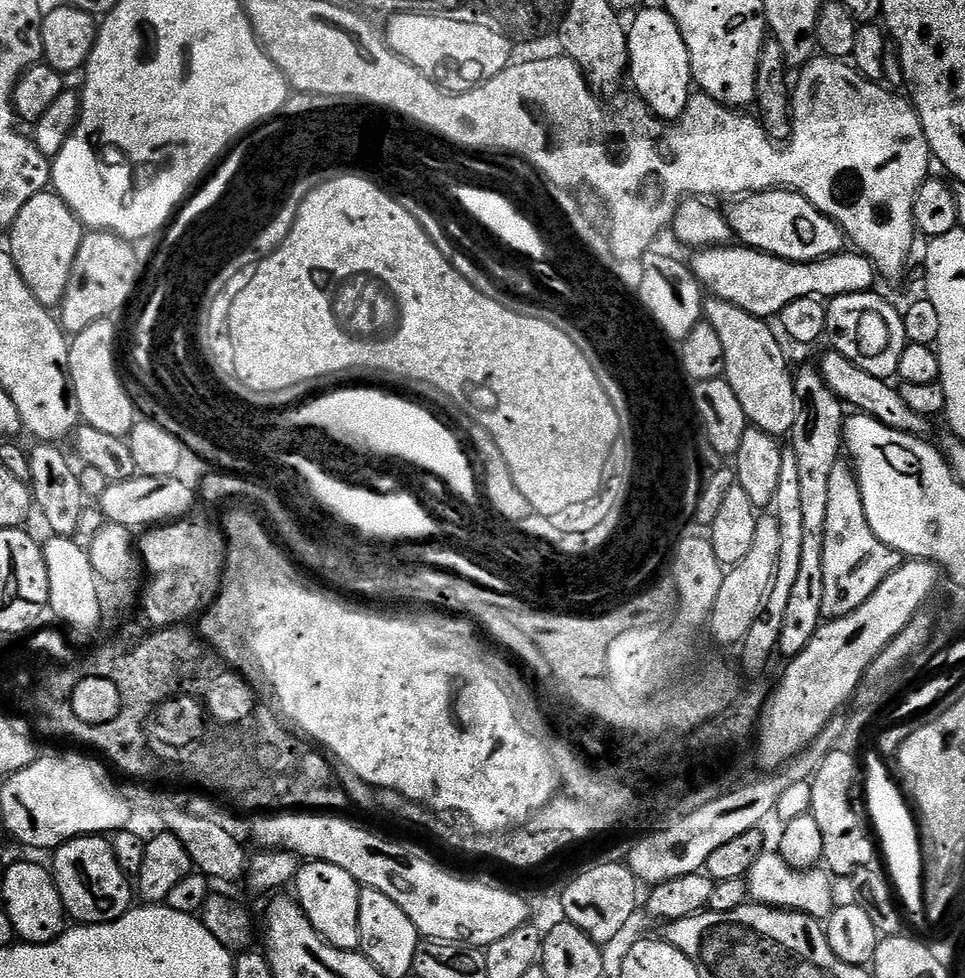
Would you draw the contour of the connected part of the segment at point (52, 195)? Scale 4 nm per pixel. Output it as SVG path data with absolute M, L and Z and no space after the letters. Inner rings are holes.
M45 190L34 194L12 223L7 247L17 270L22 274L26 286L34 298L45 308L52 310L60 304L72 267L76 265L79 244L86 233L80 219L69 210L55 191Z

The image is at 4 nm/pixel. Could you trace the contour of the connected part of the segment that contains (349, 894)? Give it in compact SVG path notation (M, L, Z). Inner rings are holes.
M321 860L301 863L294 881L295 899L314 930L331 948L341 948L344 952L355 952L360 946L358 926L358 898L361 885L346 870L330 866Z

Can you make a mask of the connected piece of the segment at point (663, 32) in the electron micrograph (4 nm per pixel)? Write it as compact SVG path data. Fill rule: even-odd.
M644 6L635 13L632 25L627 25L628 67L630 84L636 87L641 96L643 107L658 120L665 122L679 121L683 116L688 100L694 95L694 81L690 54L686 42L674 22L674 18L663 7Z

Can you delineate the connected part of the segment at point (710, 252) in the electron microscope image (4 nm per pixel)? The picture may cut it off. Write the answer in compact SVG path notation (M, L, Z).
M721 246L718 248L701 248L699 250L693 251L691 253L692 260L690 259L690 267L692 269L692 275L695 276L697 282L700 284L701 289L705 293L711 294L717 300L725 300L730 302L734 306L738 306L742 310L746 310L751 316L759 316L761 318L772 318L779 317L780 312L786 306L790 306L790 302L798 302L802 298L831 298L834 296L853 296L859 292L870 292L873 291L874 285L872 283L878 280L878 273L871 260L866 256L860 255L859 252L855 250L845 250L842 252L837 252L835 256L827 256L821 260L811 260L809 264L798 264L793 260L782 260L777 256L771 256L768 252L759 252L756 248L749 248L747 246Z

